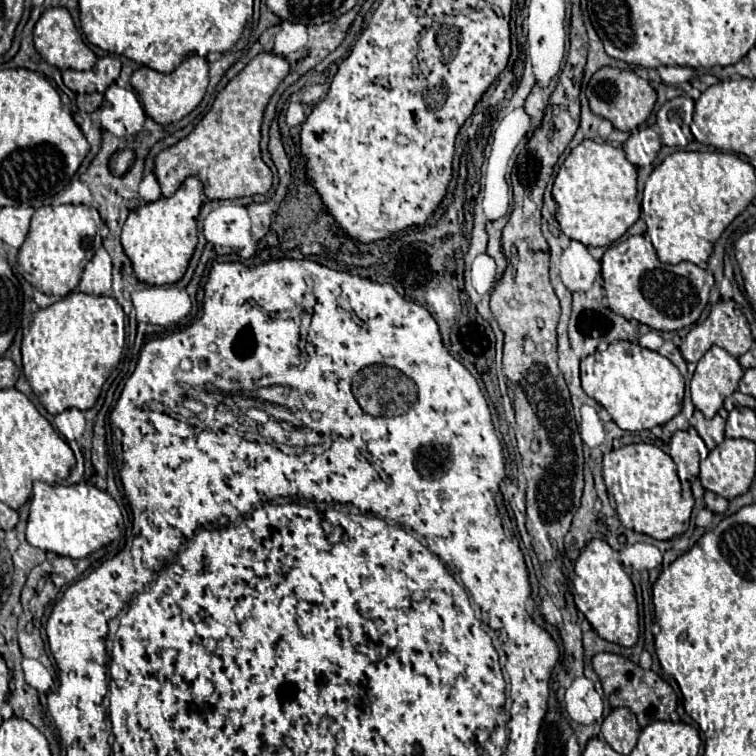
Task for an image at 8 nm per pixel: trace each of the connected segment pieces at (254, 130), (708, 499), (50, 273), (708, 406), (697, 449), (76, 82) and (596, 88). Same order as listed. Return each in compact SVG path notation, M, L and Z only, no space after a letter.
M258 54L250 64L234 76L216 96L210 112L198 126L178 144L168 146L156 156L154 174L162 188L162 196L172 196L180 184L192 174L204 184L210 200L230 200L240 196L266 194L272 186L272 172L260 154L260 124L264 106L288 74L288 62L274 54Z
M706 492L706 494L704 494L704 502L706 502L706 508L712 510L714 514L726 512L726 506L728 506L728 502L726 502L724 498L720 498L720 496L712 494L712 492Z
M86 204L41 206L32 216L30 232L18 252L18 272L44 294L60 298L70 294L78 286L84 266L102 246L102 225L98 211Z
M712 346L698 362L690 382L694 406L706 416L714 418L724 400L738 388L744 368L734 356L720 346Z
M696 430L676 431L670 440L670 456L678 466L678 476L684 488L698 478L700 462L707 458L709 450Z
M111 56L98 58L94 68L89 71L76 71L68 69L62 72L64 84L77 94L85 94L91 92L104 93L106 89L116 81L121 72L121 62Z
M600 68L586 88L586 98L590 102L590 110L614 124L618 130L632 130L638 124L642 124L656 102L656 92L650 86L648 80L640 78L638 74L630 70L618 70L618 68Z

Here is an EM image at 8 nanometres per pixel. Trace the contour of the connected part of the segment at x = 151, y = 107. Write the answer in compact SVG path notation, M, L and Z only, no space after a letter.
M196 54L188 56L172 74L160 74L152 68L140 66L130 78L132 88L144 102L144 110L148 110L148 116L158 124L172 124L172 122L178 122L184 116L188 116L202 102L208 83L209 62Z

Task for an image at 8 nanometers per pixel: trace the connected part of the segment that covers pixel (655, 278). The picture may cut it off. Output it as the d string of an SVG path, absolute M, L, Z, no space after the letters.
M630 236L624 242L612 244L604 252L600 264L610 310L626 320L634 318L640 324L662 332L694 324L708 302L710 288L714 286L712 272L706 272L692 262L662 264L646 236Z

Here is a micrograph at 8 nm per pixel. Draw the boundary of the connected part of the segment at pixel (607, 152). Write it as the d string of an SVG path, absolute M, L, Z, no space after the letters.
M594 140L580 142L560 166L554 180L552 196L558 202L556 218L560 222L562 232L570 240L578 240L584 246L610 246L640 218L640 202L636 198L636 168L626 160L624 150L614 148L606 142L602 144Z

